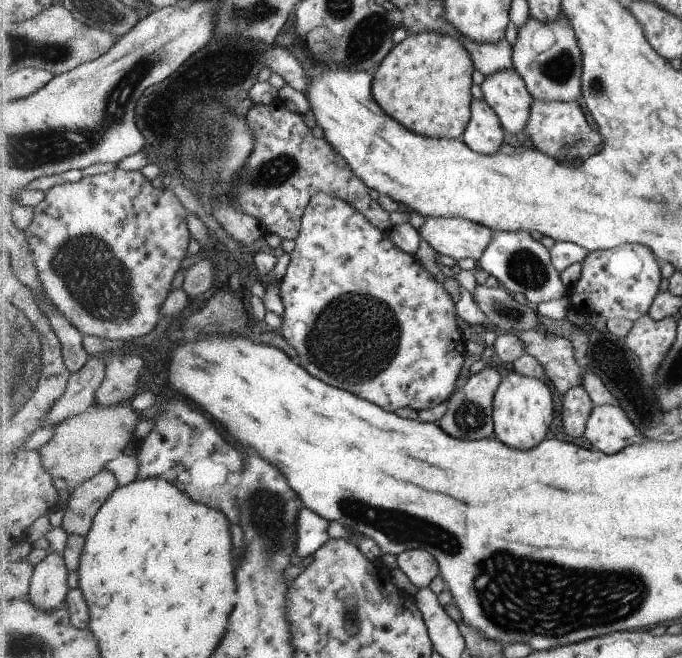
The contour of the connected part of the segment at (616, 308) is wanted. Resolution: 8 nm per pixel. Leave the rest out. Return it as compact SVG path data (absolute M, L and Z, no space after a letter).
M626 243L608 250L588 251L581 264L580 278L567 288L566 298L572 308L608 320L628 319L634 322L648 315L660 286L660 266L651 248Z

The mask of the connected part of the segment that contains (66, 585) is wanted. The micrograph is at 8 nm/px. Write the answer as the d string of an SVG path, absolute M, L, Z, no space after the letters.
M52 551L46 560L35 564L28 598L39 610L52 612L66 604L74 585L74 573L68 570L63 552Z

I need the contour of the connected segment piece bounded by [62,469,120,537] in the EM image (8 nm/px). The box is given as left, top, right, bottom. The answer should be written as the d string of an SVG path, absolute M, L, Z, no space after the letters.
M108 469L79 485L70 494L62 524L65 532L87 537L92 532L98 513L119 488L118 478Z

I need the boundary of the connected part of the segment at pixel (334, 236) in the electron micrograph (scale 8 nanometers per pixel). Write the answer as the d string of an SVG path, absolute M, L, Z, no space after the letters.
M317 194L310 200L309 207L306 208L305 215L302 216L301 231L298 232L298 238L295 242L296 246L290 252L288 270L280 279L280 286L278 286L280 302L284 306L278 332L286 338L292 348L296 349L298 360L300 360L302 368L306 368L306 372L310 372L314 378L318 378L330 386L354 392L356 396L362 396L364 400L378 404L380 408L386 408L390 412L401 408L413 408L417 411L434 408L442 405L456 392L456 378L458 378L460 368L464 364L464 342L462 342L462 332L458 328L456 314L454 314L455 304L452 304L452 298L448 296L448 291L444 290L410 254L396 248L390 242L387 233L376 228L353 205L327 194Z

